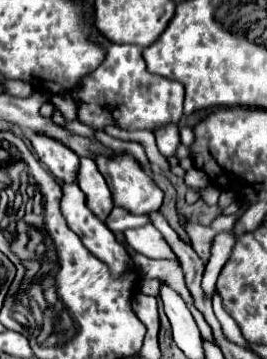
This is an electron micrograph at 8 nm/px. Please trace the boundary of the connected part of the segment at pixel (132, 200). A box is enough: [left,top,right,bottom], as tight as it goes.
[97,154,163,214]

